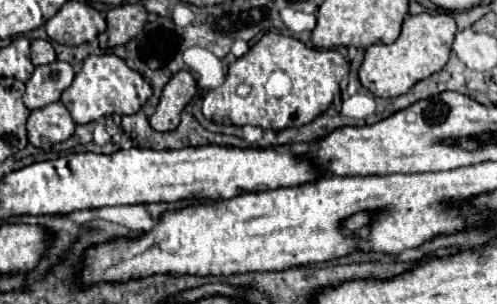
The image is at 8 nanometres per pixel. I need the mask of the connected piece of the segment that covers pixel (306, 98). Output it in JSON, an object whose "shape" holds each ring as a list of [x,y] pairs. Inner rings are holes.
{"shape":[[[265,32],[259,42],[255,42],[249,52],[229,64],[227,78],[219,88],[213,88],[203,98],[203,116],[215,124],[235,124],[235,126],[259,126],[265,130],[283,130],[283,128],[299,128],[309,124],[313,118],[323,114],[335,96],[339,94],[339,84],[343,76],[349,72],[349,64],[345,56],[337,50],[317,50],[307,48],[303,42]],[[273,70],[283,70],[293,78],[293,90],[285,98],[269,98],[265,92],[265,82]],[[243,86],[251,86],[247,96],[243,94]]]}

